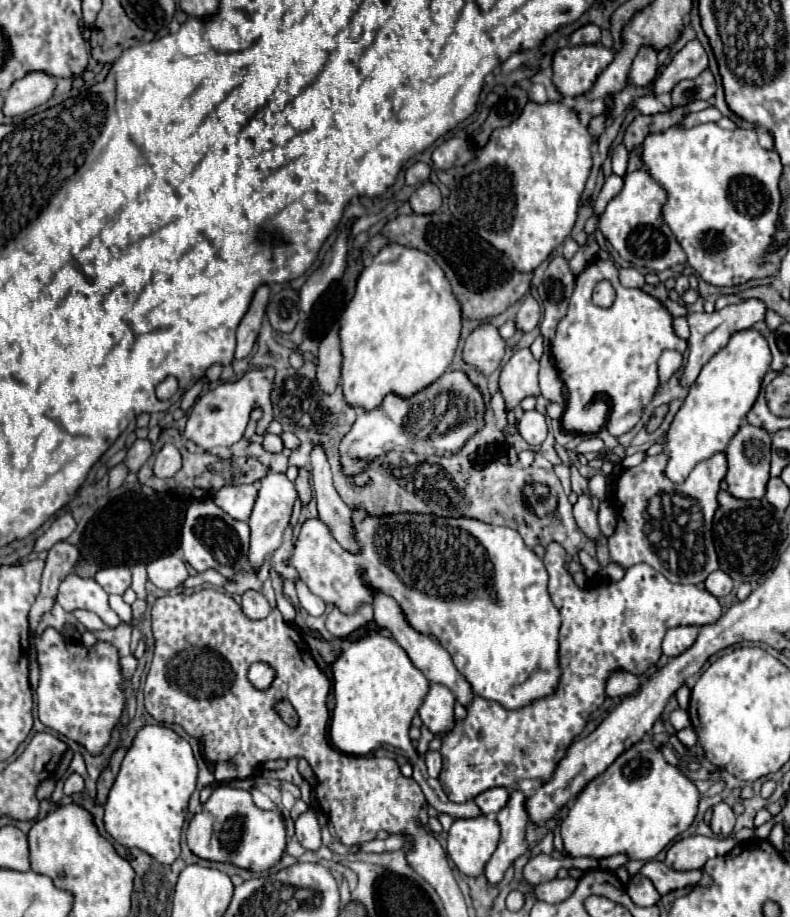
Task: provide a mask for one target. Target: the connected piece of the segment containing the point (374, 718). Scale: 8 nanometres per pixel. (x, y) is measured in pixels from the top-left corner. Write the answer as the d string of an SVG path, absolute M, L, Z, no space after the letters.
M375 632L371 636L363 636L355 642L349 642L343 648L343 654L337 658L337 662L331 664L331 668L335 678L331 740L335 748L355 756L365 756L377 748L401 754L411 762L415 770L412 777L419 782L429 806L433 806L437 812L449 814L455 820L481 816L481 810L475 806L473 800L455 804L445 796L441 784L435 778L429 777L424 760L419 758L409 740L411 720L423 704L423 698L427 696L431 682L423 676L419 668L413 666L407 652L393 638Z

